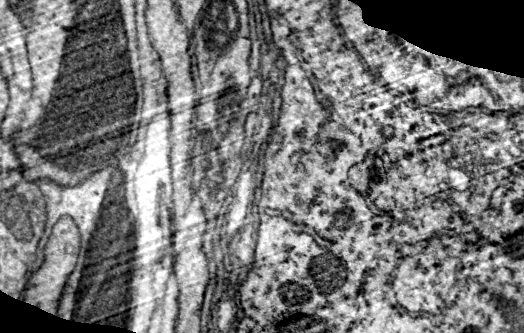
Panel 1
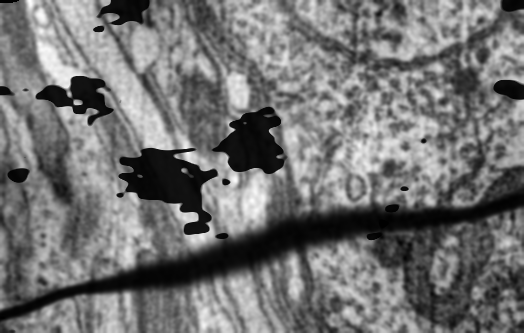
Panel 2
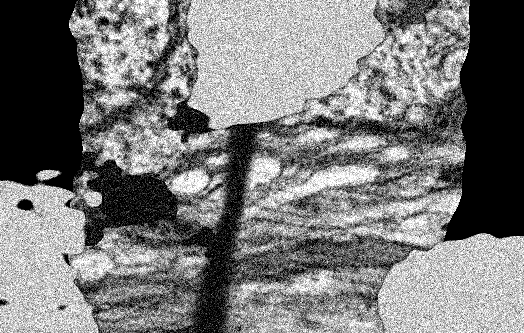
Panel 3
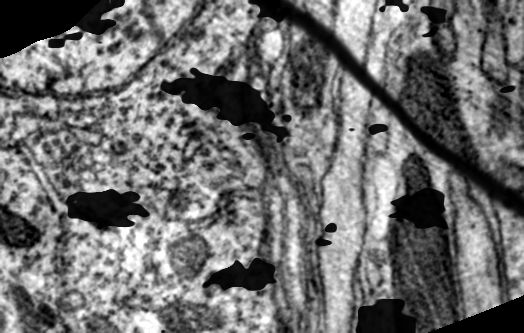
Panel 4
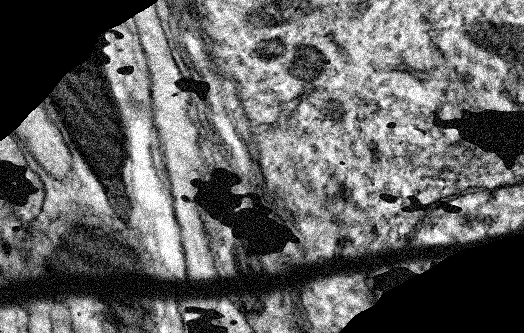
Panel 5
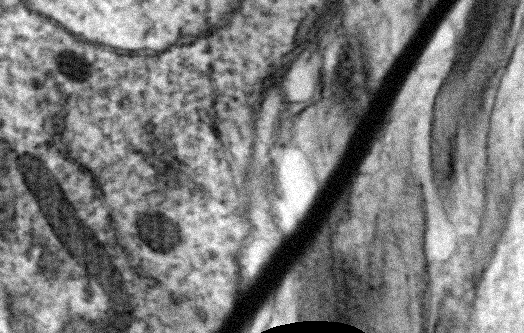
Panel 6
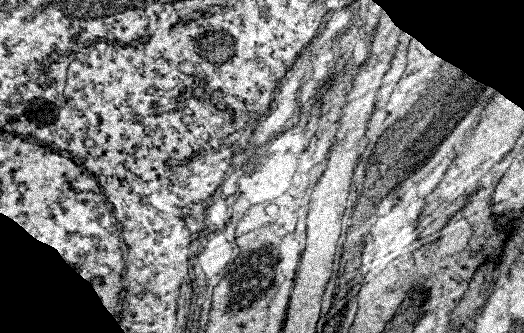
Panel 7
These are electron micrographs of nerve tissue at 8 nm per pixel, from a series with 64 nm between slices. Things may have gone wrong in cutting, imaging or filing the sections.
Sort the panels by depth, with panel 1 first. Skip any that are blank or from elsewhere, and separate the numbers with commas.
1, 5, 4, 2, 7, 6, 3

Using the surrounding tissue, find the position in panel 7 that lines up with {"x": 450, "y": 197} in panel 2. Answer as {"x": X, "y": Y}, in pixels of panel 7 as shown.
{"x": 131, "y": 38}

